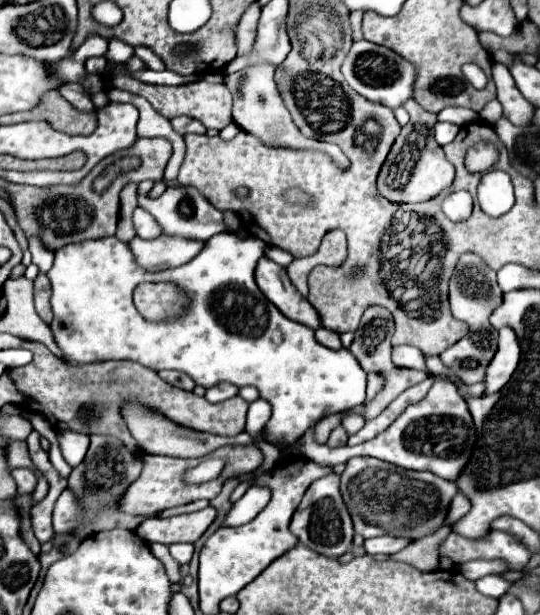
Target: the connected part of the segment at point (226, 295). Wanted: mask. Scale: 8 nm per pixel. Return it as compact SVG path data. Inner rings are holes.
M221 233L213 235L213 239L209 239L201 253L189 263L159 273L143 271L141 267L137 267L127 243L121 243L117 237L81 241L57 249L53 267L49 269L47 277L53 289L51 331L55 335L57 347L63 351L63 359L69 363L129 359L153 371L183 371L195 381L195 385L201 385L205 389L223 381L237 387L255 387L261 399L269 401L273 407L273 415L265 425L265 437L273 445L289 445L297 441L319 419L361 405L365 401L367 375L349 349L333 351L323 347L321 343L317 343L313 329L287 319L273 303L265 299L253 279L253 271L259 257L263 255L263 249L265 243L257 237L241 239L235 233ZM151 279L171 279L175 285L189 293L191 307L185 317L167 323L151 323L137 313L131 295L133 287Z

